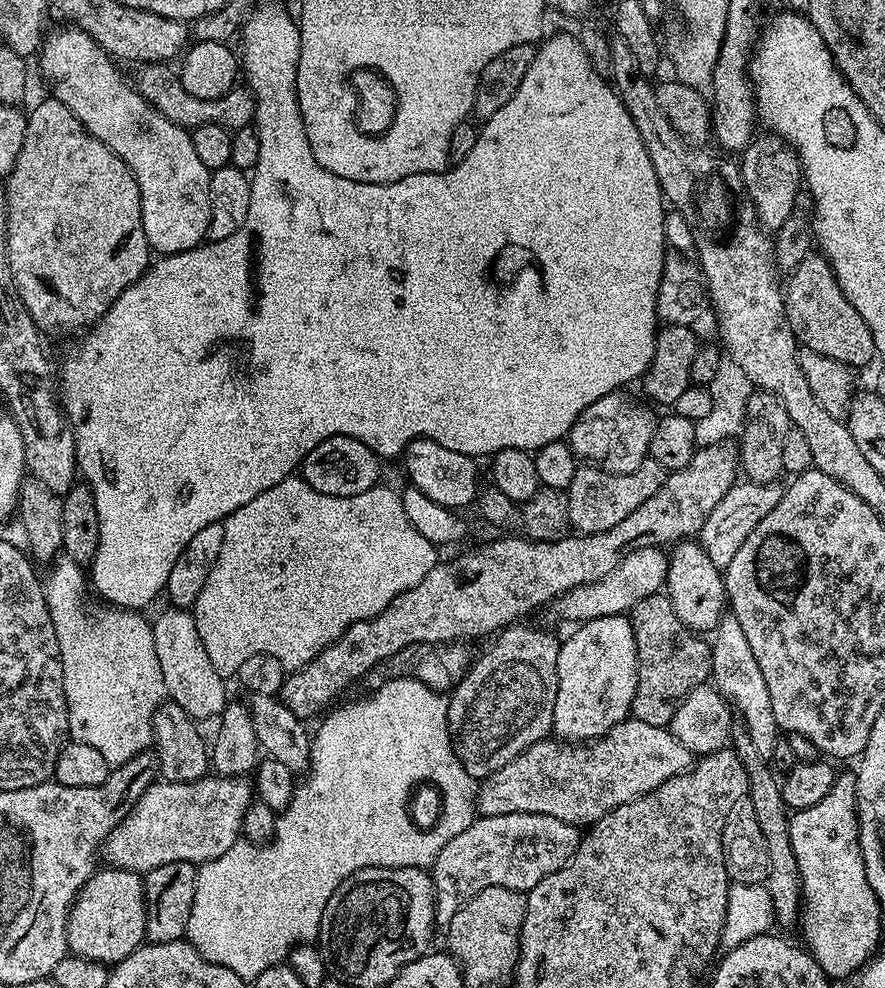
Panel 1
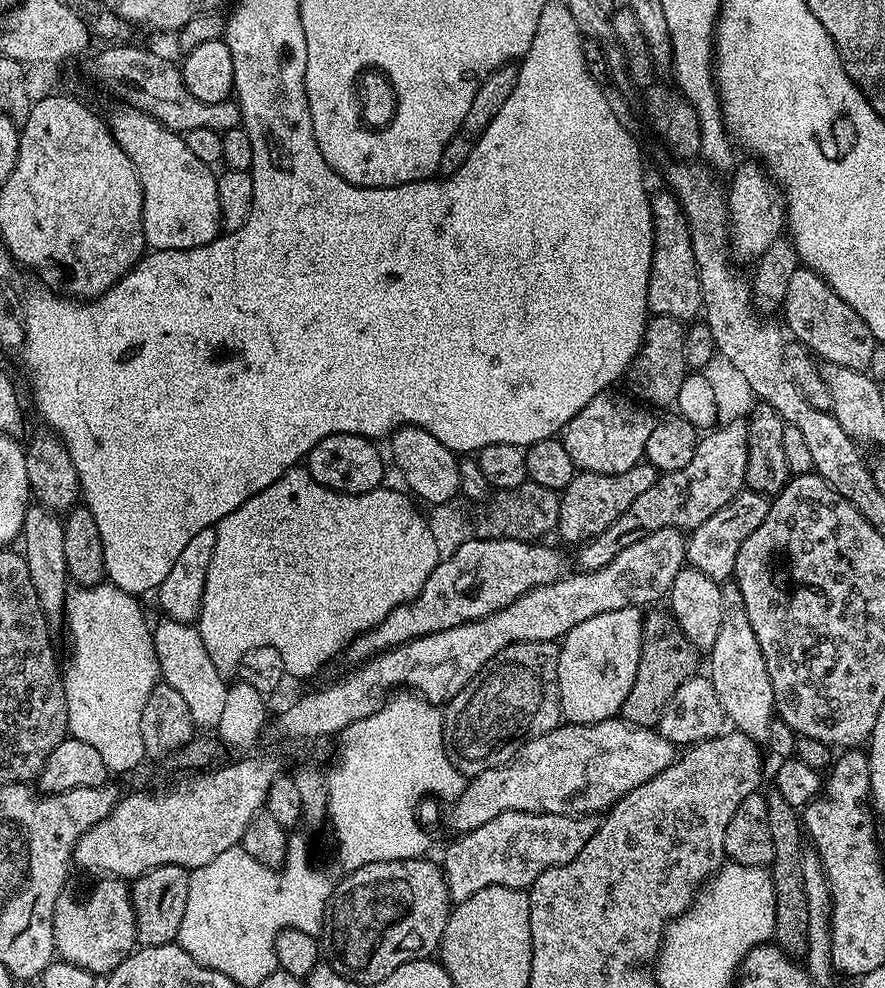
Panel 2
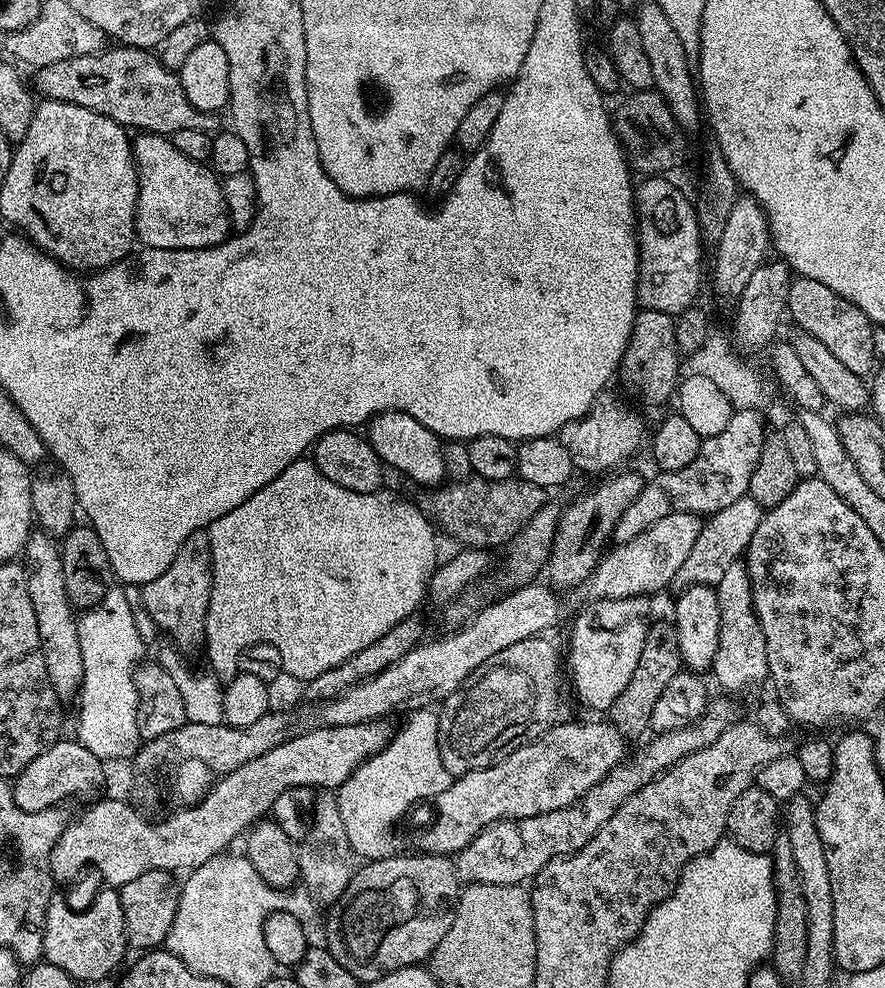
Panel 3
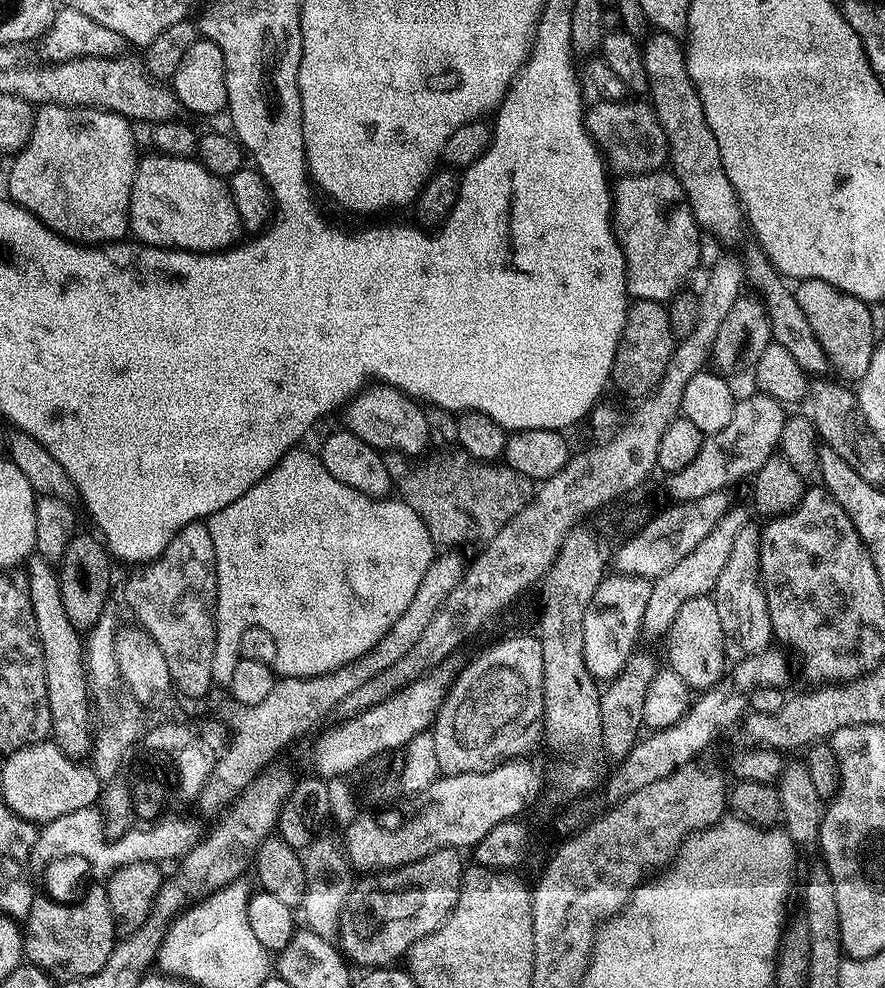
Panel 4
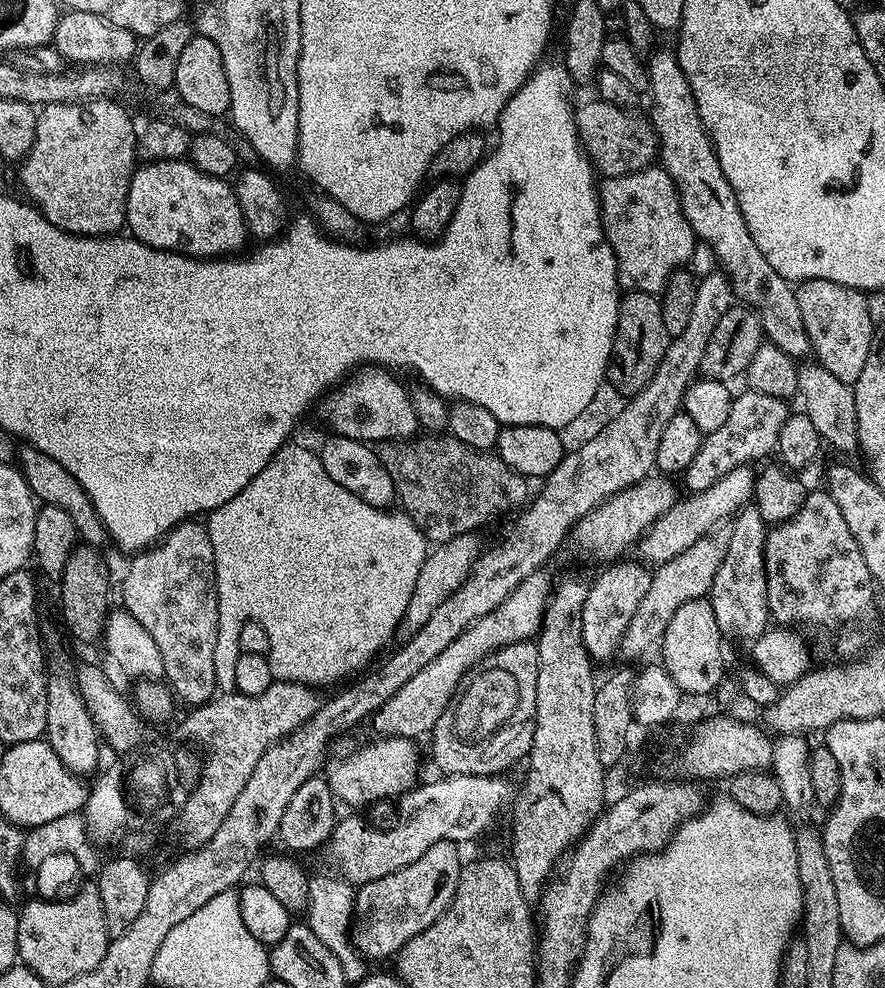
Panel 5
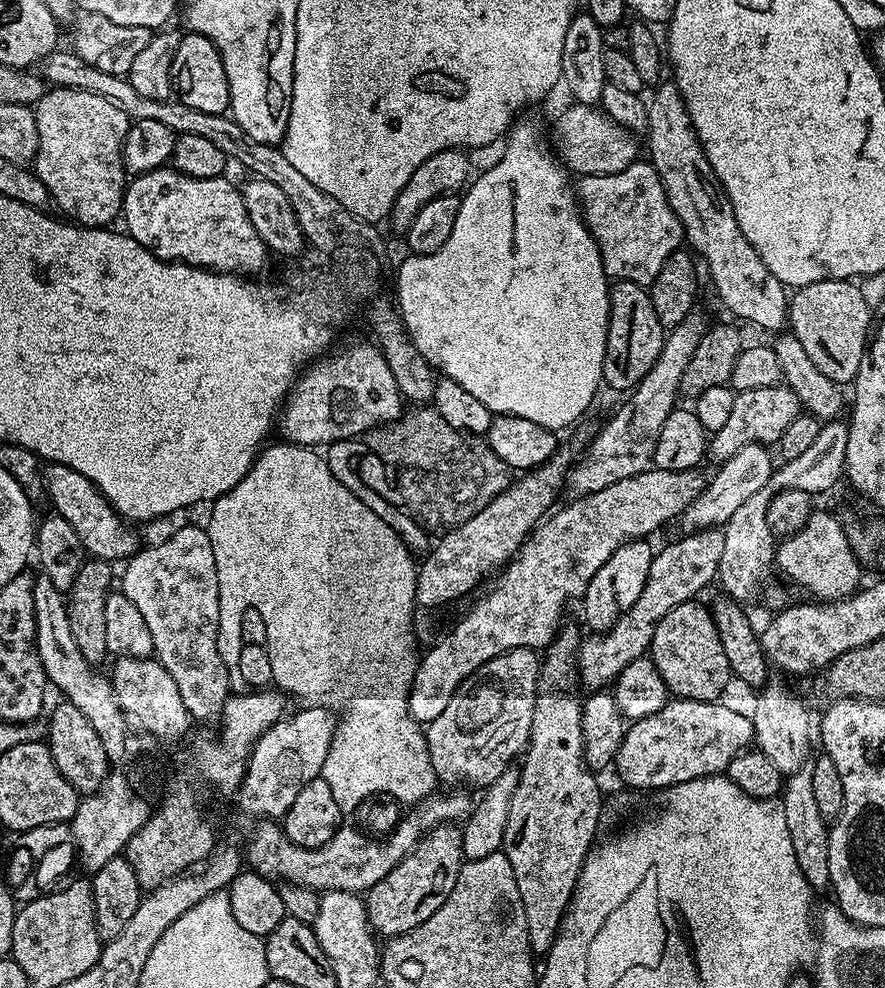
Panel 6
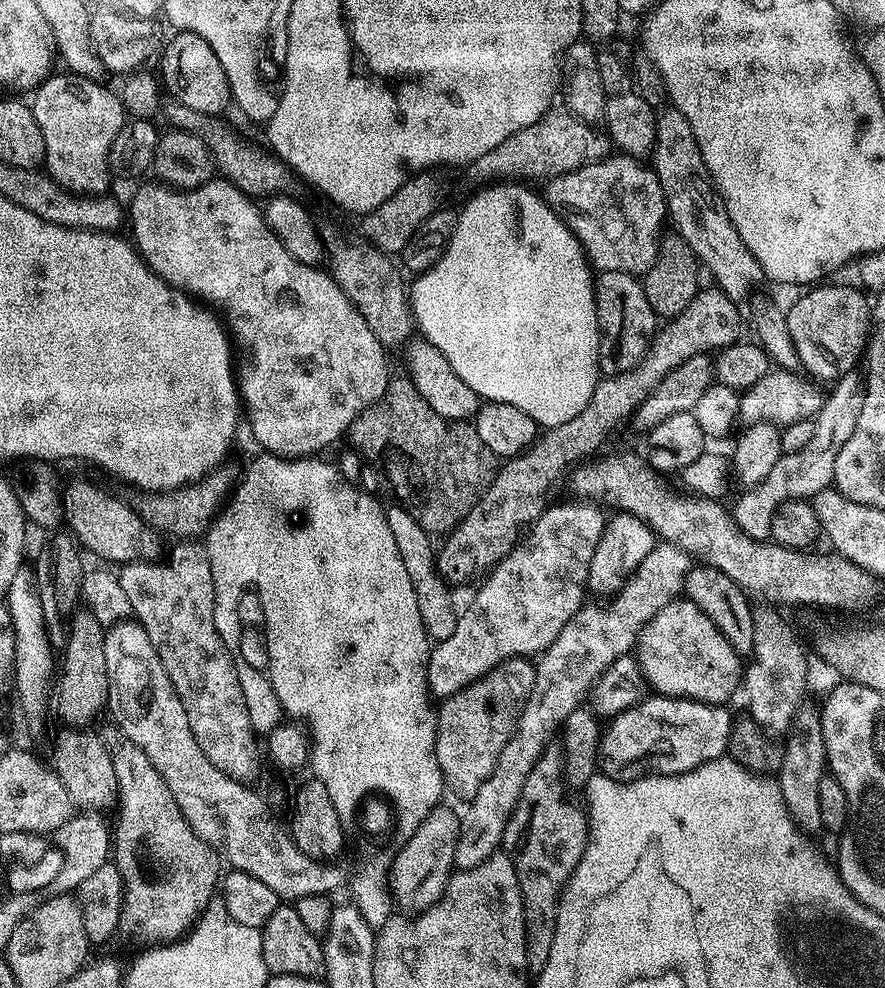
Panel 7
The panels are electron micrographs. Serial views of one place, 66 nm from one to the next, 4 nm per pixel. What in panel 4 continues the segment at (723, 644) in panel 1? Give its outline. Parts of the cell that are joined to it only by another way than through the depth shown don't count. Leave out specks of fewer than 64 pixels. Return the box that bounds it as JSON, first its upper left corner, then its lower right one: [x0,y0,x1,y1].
[710,522,774,653]

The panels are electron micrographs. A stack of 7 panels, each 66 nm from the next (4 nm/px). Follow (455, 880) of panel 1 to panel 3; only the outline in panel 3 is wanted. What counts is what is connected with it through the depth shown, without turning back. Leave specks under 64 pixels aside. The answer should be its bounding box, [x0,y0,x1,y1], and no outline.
[455,699,738,885]

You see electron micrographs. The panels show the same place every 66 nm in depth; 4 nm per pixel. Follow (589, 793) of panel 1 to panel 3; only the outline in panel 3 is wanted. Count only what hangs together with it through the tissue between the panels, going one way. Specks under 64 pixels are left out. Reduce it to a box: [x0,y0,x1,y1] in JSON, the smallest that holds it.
[423,718,626,857]

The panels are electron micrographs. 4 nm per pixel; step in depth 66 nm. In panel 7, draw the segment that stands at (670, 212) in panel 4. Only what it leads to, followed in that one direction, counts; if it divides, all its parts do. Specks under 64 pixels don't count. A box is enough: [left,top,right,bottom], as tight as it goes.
[546,154,668,278]

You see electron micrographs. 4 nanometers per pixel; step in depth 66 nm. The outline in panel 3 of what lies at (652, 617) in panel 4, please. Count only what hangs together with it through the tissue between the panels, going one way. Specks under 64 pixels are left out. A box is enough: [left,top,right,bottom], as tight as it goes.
[675,495,765,586]

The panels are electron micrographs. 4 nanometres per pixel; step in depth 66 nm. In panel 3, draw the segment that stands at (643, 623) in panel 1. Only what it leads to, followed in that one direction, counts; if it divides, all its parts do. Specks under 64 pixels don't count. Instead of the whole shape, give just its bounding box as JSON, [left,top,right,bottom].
[610,623,682,738]

